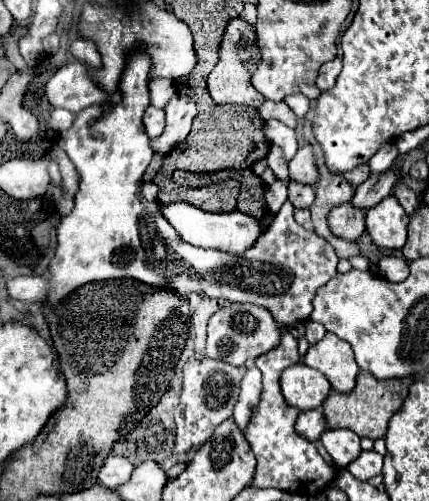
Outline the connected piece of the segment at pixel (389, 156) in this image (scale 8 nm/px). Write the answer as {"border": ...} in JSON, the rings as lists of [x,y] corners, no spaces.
{"border":[[[393,142],[381,146],[381,150],[369,160],[369,168],[371,168],[371,174],[381,174],[385,170],[389,170],[393,166],[397,158],[397,148]]]}

